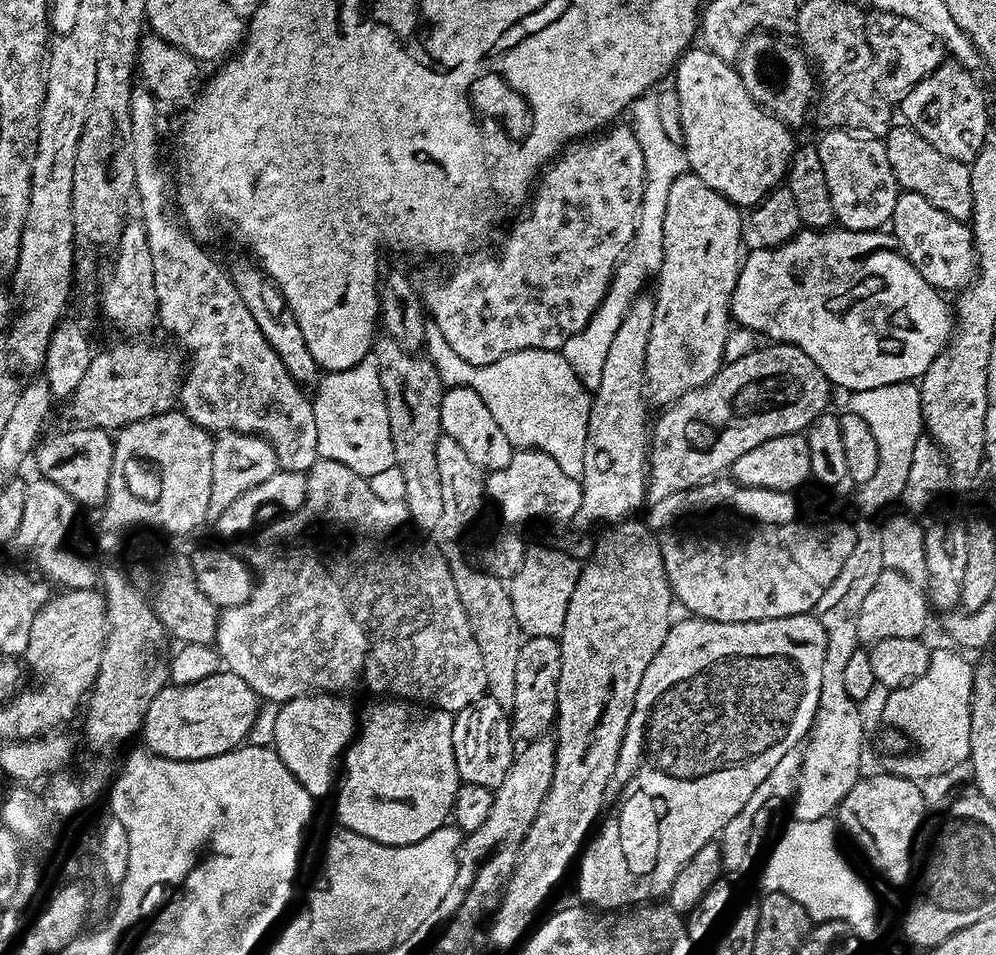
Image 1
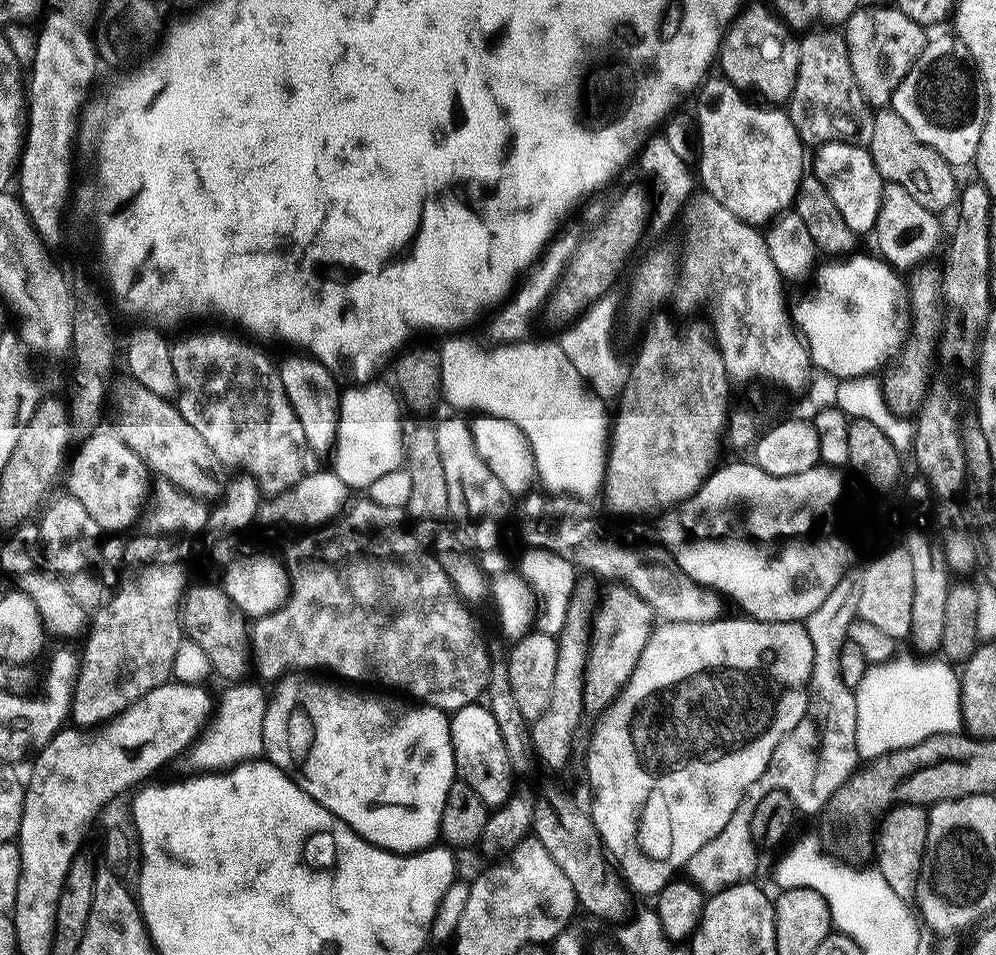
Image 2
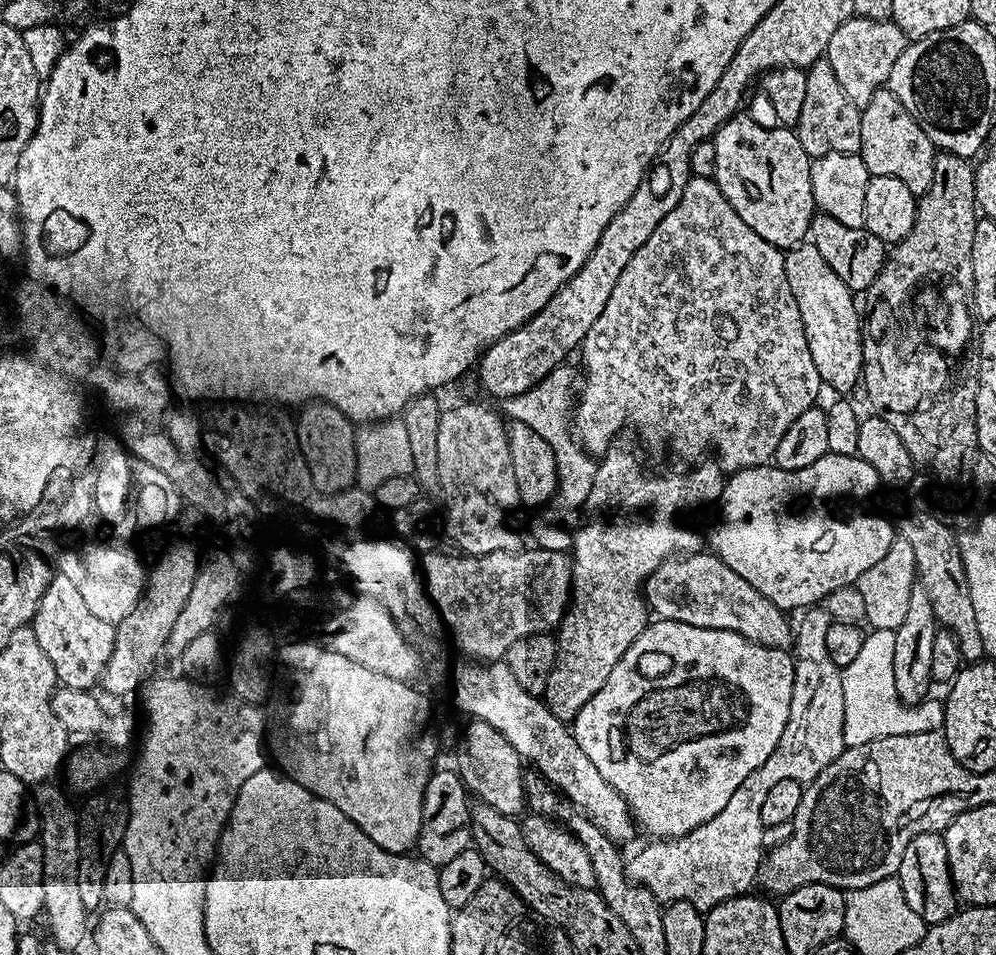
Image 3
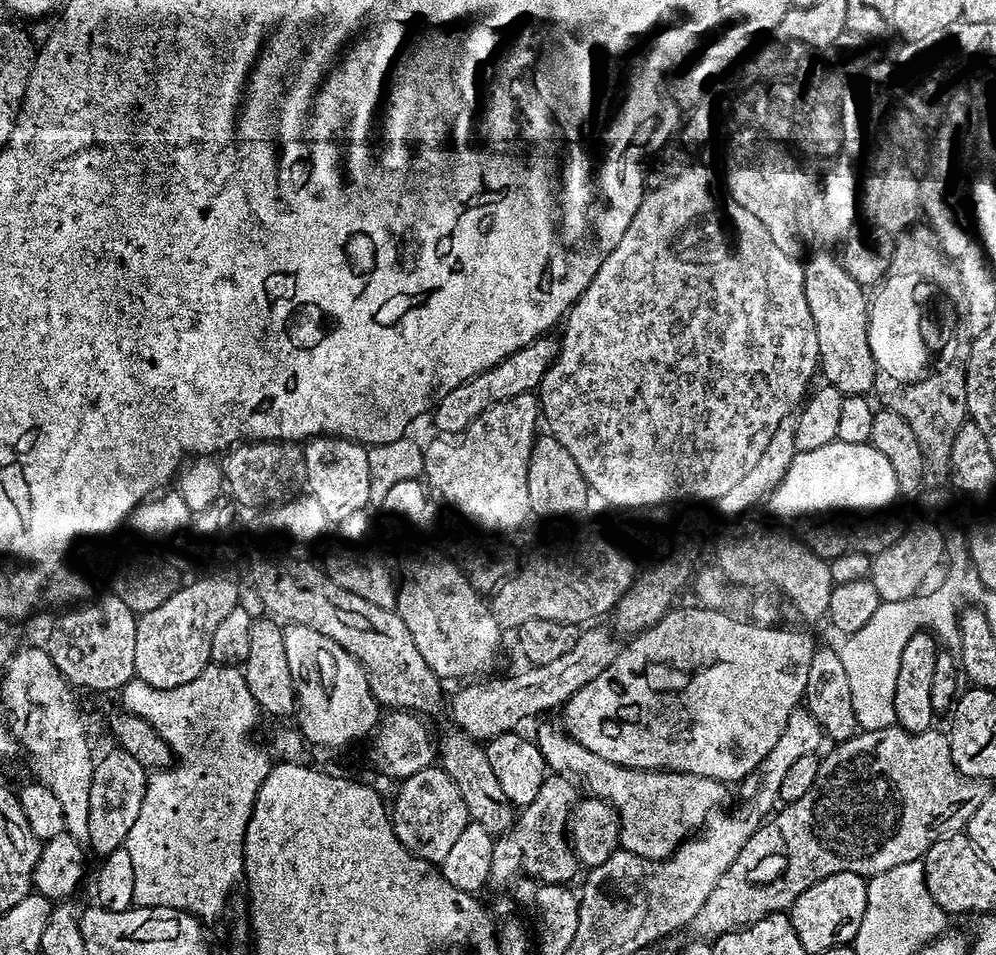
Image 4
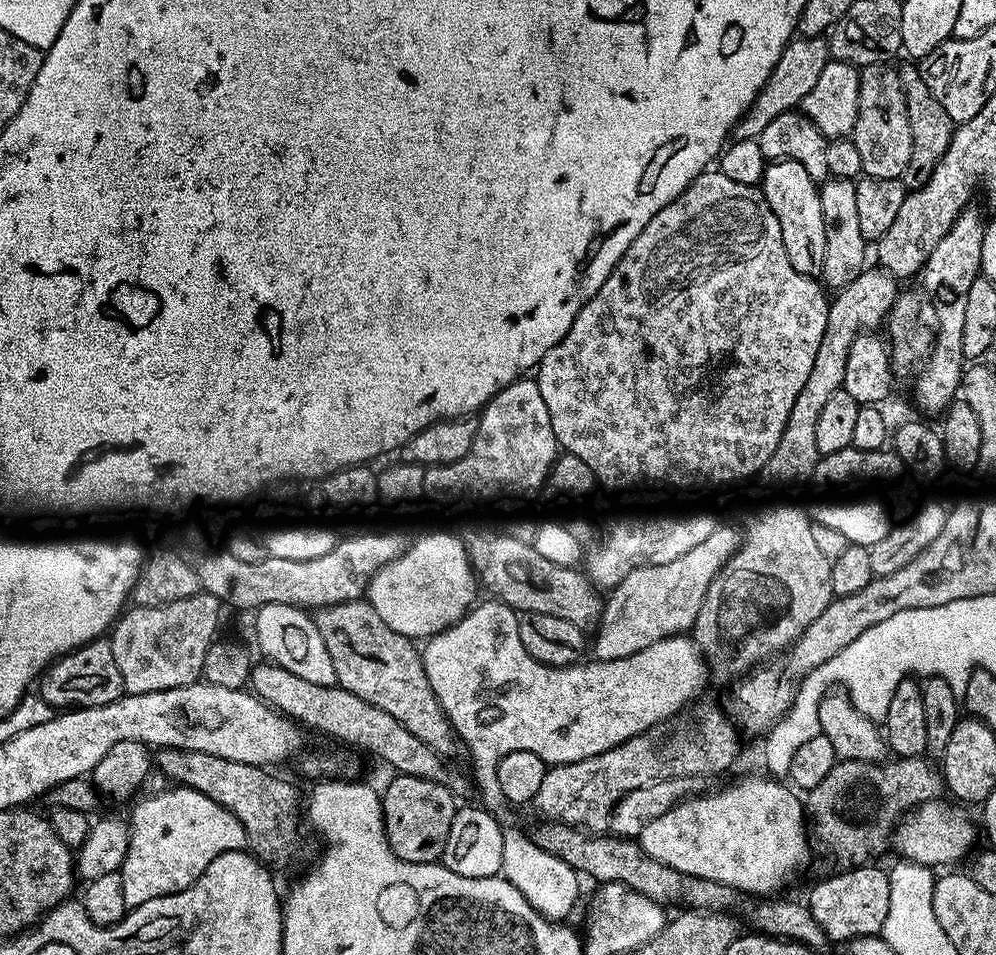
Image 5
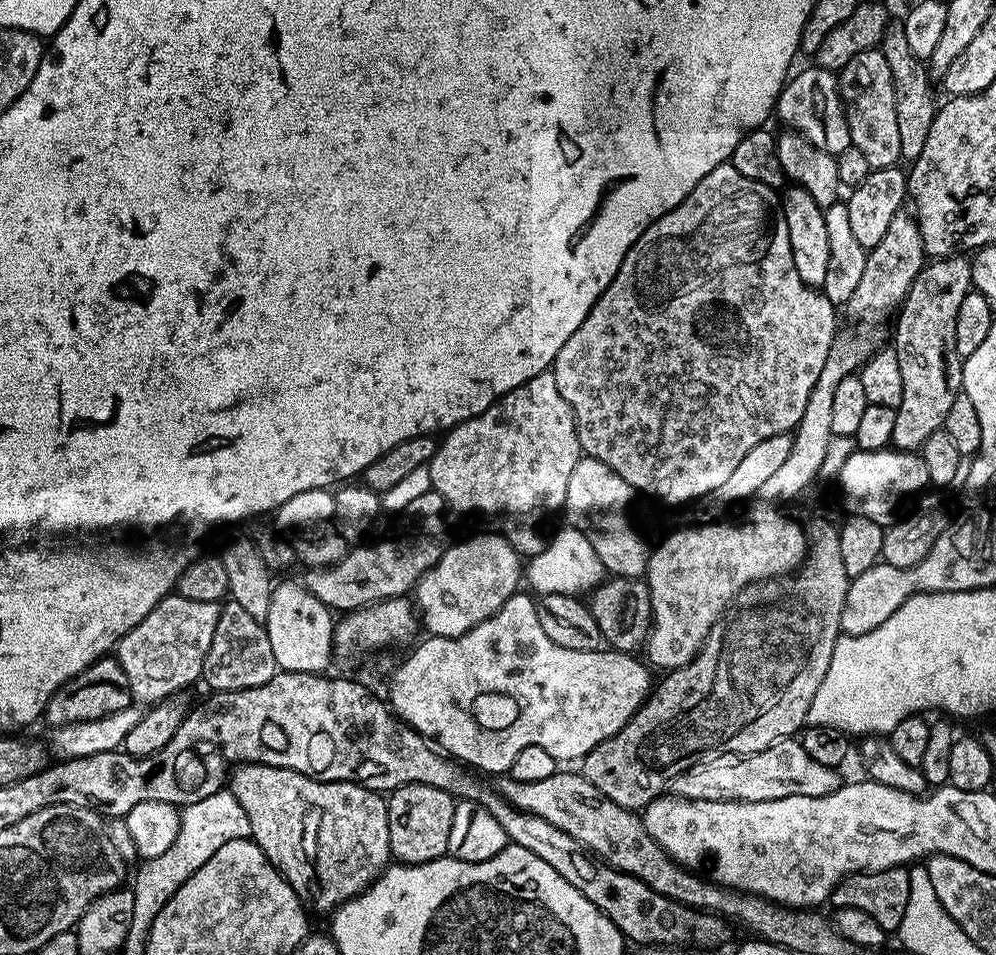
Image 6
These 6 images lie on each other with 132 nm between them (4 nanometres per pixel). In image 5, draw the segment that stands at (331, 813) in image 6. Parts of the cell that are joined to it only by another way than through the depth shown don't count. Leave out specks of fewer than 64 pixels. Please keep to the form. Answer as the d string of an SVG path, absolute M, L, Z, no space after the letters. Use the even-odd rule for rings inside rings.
M162 748L154 756L157 769L173 783L196 789L212 801L230 810L246 830L247 849L256 859L270 868L284 868L296 858L296 831L302 824L302 800L296 797L296 788L278 778L261 765L233 762L202 751L185 748Z

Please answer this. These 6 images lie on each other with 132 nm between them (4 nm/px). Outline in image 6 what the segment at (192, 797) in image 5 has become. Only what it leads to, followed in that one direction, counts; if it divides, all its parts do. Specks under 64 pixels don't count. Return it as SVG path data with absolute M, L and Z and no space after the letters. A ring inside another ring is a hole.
M229 790L215 792L210 794L210 798L202 798L202 802L187 805L180 812L180 829L170 848L158 854L158 858L141 863L136 885L130 888L134 894L134 914L128 928L136 928L136 924L152 924L158 910L166 906L168 899L208 861L214 850L226 846L226 842L247 840L249 837L250 819Z

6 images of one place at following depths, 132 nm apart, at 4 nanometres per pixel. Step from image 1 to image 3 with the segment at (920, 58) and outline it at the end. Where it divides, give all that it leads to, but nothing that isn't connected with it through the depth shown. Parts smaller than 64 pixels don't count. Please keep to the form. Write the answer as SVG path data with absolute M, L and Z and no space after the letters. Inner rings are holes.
M854 14L834 30L826 58L834 70L834 78L838 78L838 86L842 86L842 94L846 94L854 107L866 107L877 90L887 85L890 70L894 70L894 62L898 62L898 54L902 54L909 43L909 37L890 18L871 20Z

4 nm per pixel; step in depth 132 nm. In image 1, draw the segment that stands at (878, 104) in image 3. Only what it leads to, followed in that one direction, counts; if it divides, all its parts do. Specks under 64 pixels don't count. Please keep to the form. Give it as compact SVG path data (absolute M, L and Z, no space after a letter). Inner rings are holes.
M907 122L889 128L883 142L886 158L890 158L890 170L894 170L894 178L903 191L922 194L926 202L938 206L938 210L950 214L950 218L961 222L971 221L972 195L968 165L942 154L942 150L934 150L934 146L930 146L930 142L926 142L926 138L922 138L922 134L914 131Z

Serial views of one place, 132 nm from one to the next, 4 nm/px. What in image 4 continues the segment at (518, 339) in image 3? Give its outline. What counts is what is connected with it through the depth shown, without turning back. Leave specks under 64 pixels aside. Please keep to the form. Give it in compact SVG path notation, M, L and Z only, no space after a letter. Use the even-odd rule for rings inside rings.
M551 335L540 336L533 344L528 344L522 350L510 354L502 362L498 362L490 370L462 382L462 386L448 391L435 405L434 414L435 431L437 433L460 433L468 428L470 422L478 418L490 406L506 398L517 397L518 394L539 389L540 383L546 378L546 372L560 353L560 341Z

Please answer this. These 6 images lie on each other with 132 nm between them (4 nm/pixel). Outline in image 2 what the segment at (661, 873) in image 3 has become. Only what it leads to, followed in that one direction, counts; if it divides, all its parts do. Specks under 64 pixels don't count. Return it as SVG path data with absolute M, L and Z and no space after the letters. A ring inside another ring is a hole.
M748 785L725 826L686 860L687 877L705 893L718 892L732 884L749 881L753 877L751 875L758 866L759 851L753 842L749 824L757 804L752 802L750 796L752 796L752 787Z

